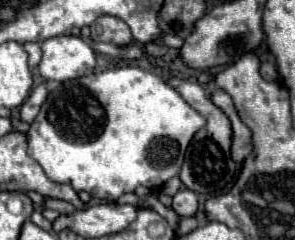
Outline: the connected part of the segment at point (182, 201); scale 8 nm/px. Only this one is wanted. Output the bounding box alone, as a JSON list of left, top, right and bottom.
[172,188,198,216]

